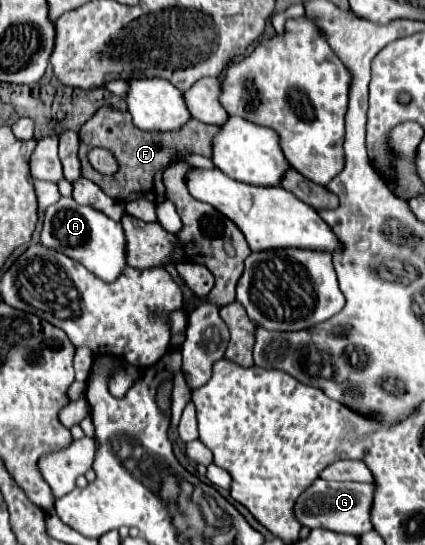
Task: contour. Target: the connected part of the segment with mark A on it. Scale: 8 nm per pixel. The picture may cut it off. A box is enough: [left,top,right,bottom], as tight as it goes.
[41,198,127,282]

